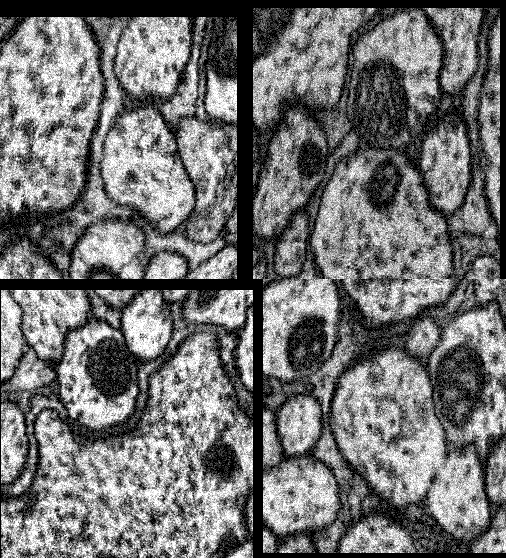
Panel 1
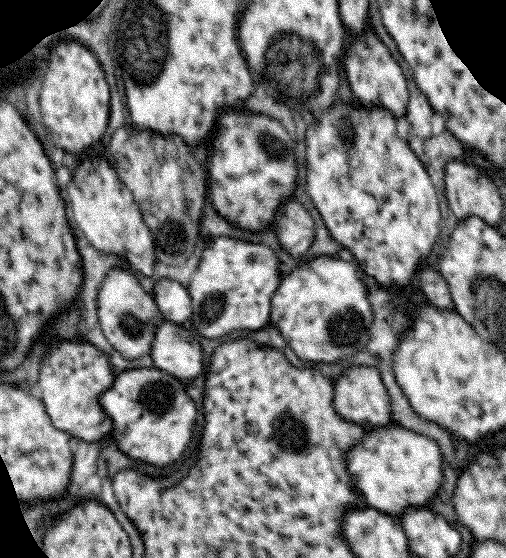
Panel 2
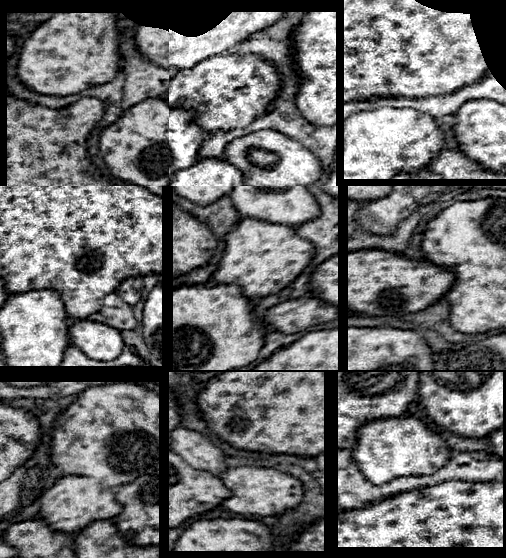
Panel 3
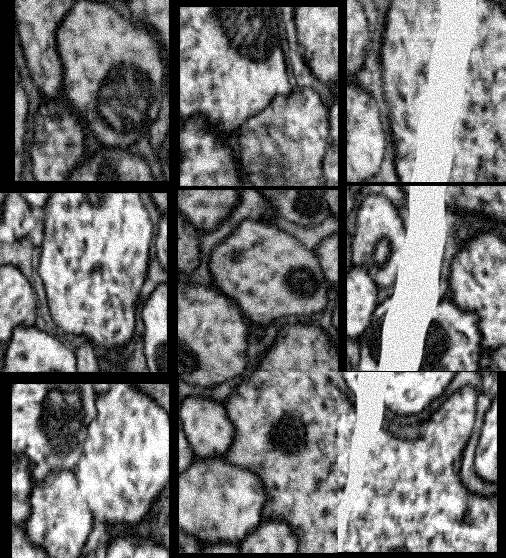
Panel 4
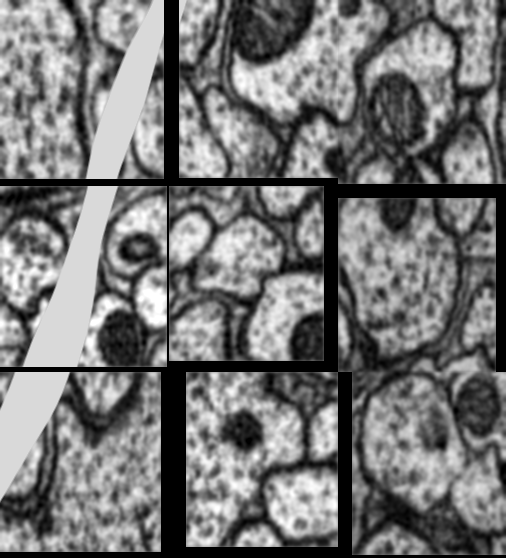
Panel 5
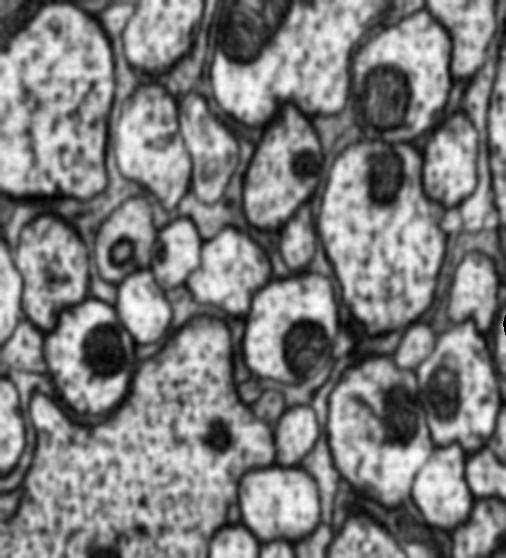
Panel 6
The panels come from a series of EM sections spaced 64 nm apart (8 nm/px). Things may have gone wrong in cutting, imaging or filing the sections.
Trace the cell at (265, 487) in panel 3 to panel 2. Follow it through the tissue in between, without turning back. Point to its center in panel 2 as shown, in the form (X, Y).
(467, 191)

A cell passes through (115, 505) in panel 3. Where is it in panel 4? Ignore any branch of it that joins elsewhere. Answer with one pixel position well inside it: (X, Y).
(60, 521)

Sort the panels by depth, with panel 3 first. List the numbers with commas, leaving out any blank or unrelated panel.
3, 6, 5, 1, 4, 2

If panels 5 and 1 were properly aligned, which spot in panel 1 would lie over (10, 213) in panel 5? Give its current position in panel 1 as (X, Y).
(0, 237)

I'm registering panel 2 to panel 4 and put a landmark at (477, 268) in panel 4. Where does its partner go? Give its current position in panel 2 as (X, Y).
(79, 363)

